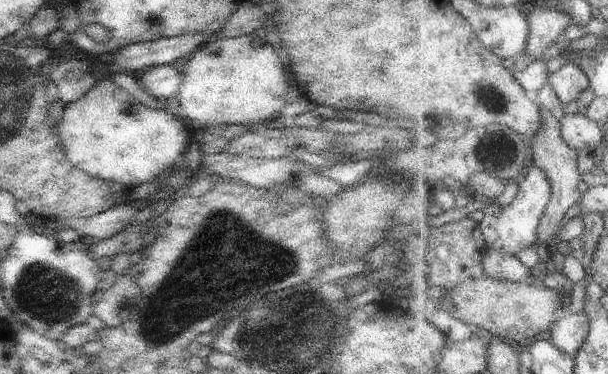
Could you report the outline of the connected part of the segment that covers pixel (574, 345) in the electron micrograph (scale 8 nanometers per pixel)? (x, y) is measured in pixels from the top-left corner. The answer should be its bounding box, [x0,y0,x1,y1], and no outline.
[548,309,591,357]

